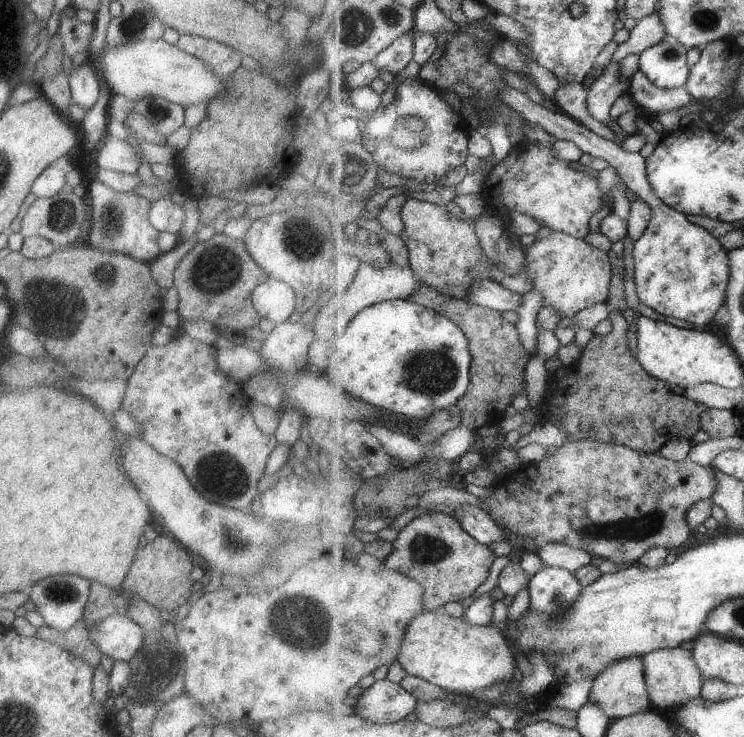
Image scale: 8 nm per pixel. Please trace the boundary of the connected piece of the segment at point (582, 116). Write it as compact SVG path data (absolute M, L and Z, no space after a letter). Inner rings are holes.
M569 82L565 86L558 86L554 92L552 102L558 106L561 112L566 113L573 119L577 119L581 125L589 128L598 136L611 140L620 146L621 140L616 139L607 126L587 112L586 96L587 91L583 89L580 82Z

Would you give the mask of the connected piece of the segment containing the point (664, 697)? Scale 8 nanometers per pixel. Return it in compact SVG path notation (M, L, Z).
M680 647L655 650L644 656L645 676L647 682L647 692L651 700L652 708L659 713L667 713L675 710L689 700L702 696L702 688L705 678L702 670L697 666L693 658L692 650L685 650Z

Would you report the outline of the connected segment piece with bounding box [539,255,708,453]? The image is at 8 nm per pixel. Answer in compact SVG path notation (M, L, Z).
M613 255L611 257L611 288L609 288L609 300L607 300L607 304L609 305L609 320L614 322L614 329L611 330L609 334L606 335L593 335L592 338L587 342L586 346L583 348L581 352L581 356L579 357L579 361L575 364L571 364L568 367L565 367L565 376L559 377L557 372L555 374L548 374L547 387L545 389L545 395L543 399L541 399L541 405L539 409L543 409L543 404L545 402L549 403L549 412L553 414L553 408L555 406L559 406L563 412L565 412L565 418L561 420L561 422L553 422L553 418L549 418L553 424L559 426L559 428L563 428L567 434L569 434L569 441L575 442L576 440L597 440L599 442L611 442L611 444L621 444L623 446L631 447L632 449L637 449L638 451L643 451L646 453L659 453L659 450L669 442L669 440L679 440L681 438L687 438L688 441L692 440L692 438L704 428L702 424L701 416L703 416L703 412L707 410L708 406L706 404L695 402L687 396L677 395L672 392L671 388L669 388L669 384L664 380L659 380L654 376L651 376L646 370L645 367L641 364L640 360L637 358L637 354L633 354L633 352L629 349L629 336L627 336L627 328L629 326L628 320L623 316L622 311L625 309L629 309L627 306L627 300L625 300L625 268L623 268L622 260L620 258L615 258Z

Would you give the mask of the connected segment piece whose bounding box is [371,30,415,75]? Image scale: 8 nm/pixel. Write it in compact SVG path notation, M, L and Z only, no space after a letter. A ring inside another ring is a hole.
M415 31L408 32L398 38L389 48L375 56L371 62L380 69L397 74L413 60L415 52Z

